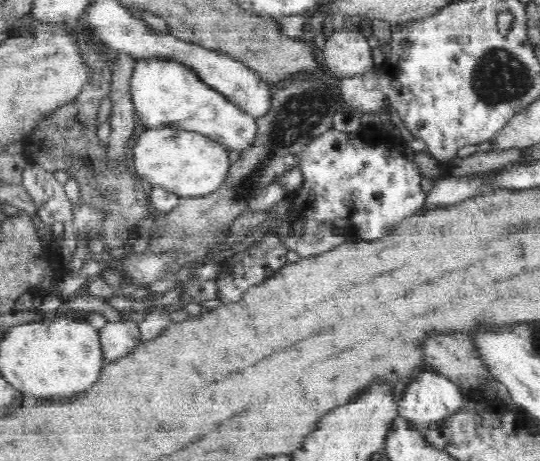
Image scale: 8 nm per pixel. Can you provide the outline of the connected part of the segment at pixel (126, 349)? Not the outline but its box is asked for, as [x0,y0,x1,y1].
[99,319,140,364]

